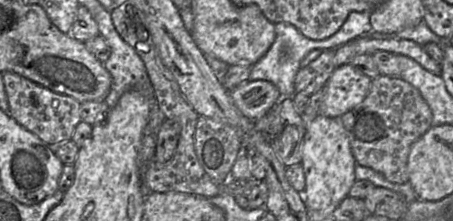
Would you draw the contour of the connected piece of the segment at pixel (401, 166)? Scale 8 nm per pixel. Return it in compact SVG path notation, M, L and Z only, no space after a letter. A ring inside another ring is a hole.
M380 74L371 80L366 98L340 118L347 132L356 163L373 169L392 183L404 184L408 181L407 162L411 146L432 127L433 116L429 105L414 86L400 77Z

